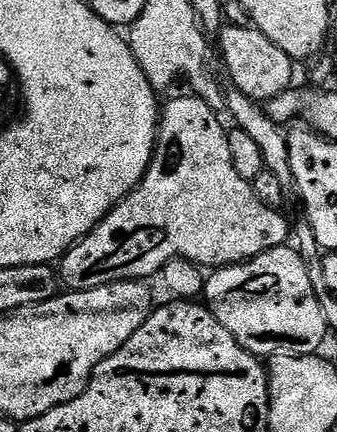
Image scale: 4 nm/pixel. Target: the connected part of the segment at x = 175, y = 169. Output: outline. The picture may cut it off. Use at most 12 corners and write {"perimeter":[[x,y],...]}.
{"perimeter":[[164,101],[137,189],[59,261],[70,292],[290,239],[218,109]]}

